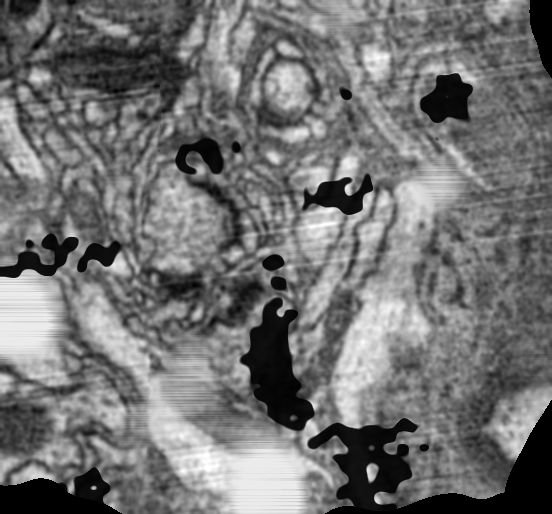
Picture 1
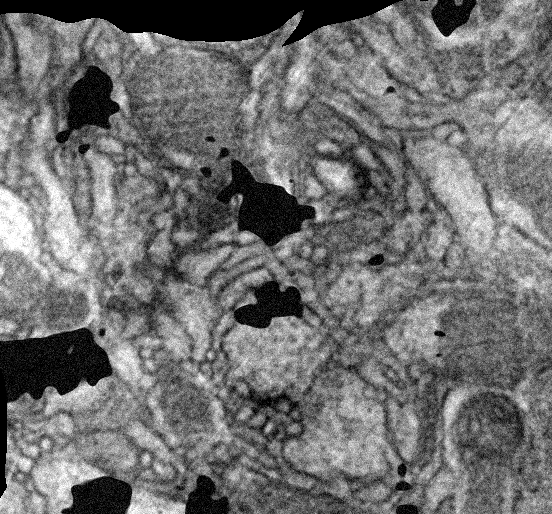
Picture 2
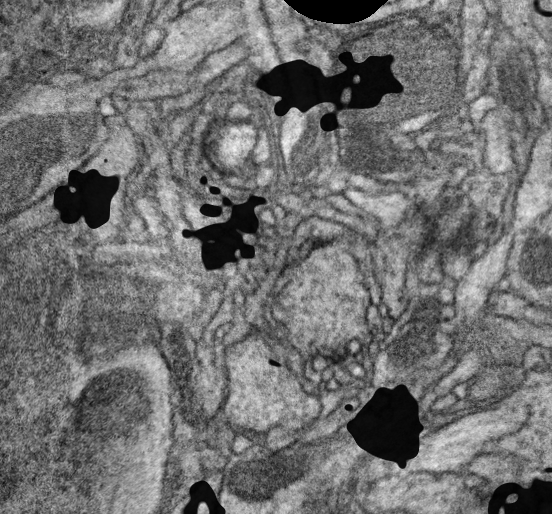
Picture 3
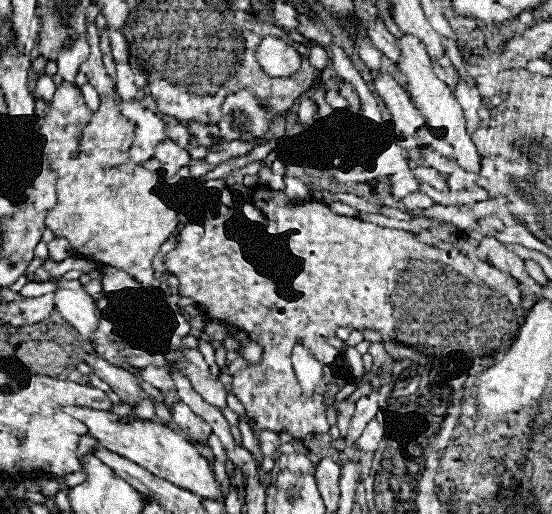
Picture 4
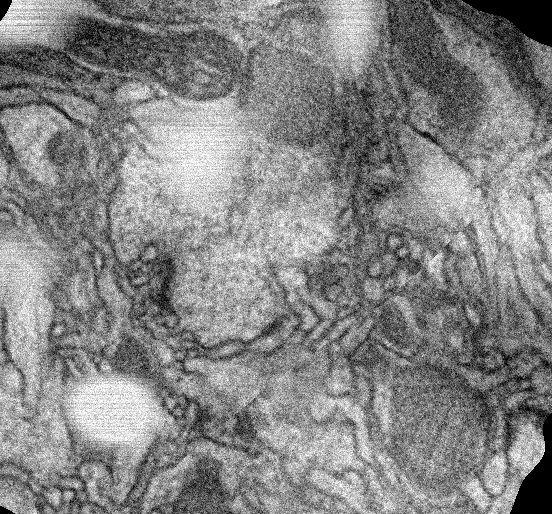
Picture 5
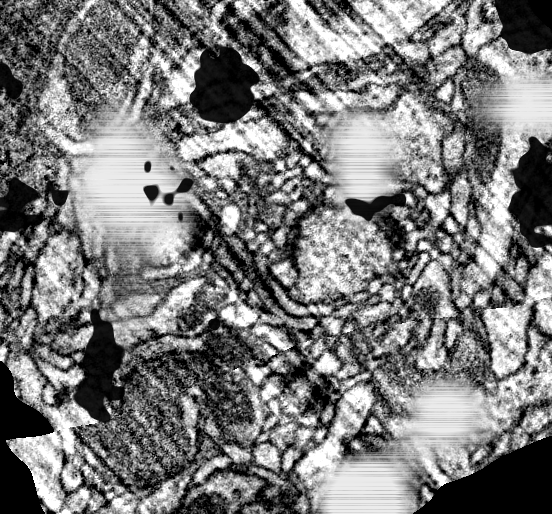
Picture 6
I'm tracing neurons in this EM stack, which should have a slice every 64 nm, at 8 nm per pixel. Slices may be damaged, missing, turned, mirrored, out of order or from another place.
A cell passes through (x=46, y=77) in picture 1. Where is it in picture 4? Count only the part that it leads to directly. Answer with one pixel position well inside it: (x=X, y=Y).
(x=67, y=61)

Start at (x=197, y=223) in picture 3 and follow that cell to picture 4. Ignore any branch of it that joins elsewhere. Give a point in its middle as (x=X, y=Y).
(x=389, y=166)

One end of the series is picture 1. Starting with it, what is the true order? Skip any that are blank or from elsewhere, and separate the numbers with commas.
1, 6, 3, 2, 5, 4

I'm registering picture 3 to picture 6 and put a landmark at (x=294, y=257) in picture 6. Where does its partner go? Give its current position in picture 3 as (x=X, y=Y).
(x=310, y=247)

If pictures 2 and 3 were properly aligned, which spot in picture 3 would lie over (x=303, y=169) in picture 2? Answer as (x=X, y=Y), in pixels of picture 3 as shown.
(x=267, y=131)

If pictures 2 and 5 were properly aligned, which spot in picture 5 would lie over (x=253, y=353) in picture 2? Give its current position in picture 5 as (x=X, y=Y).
(x=205, y=314)

